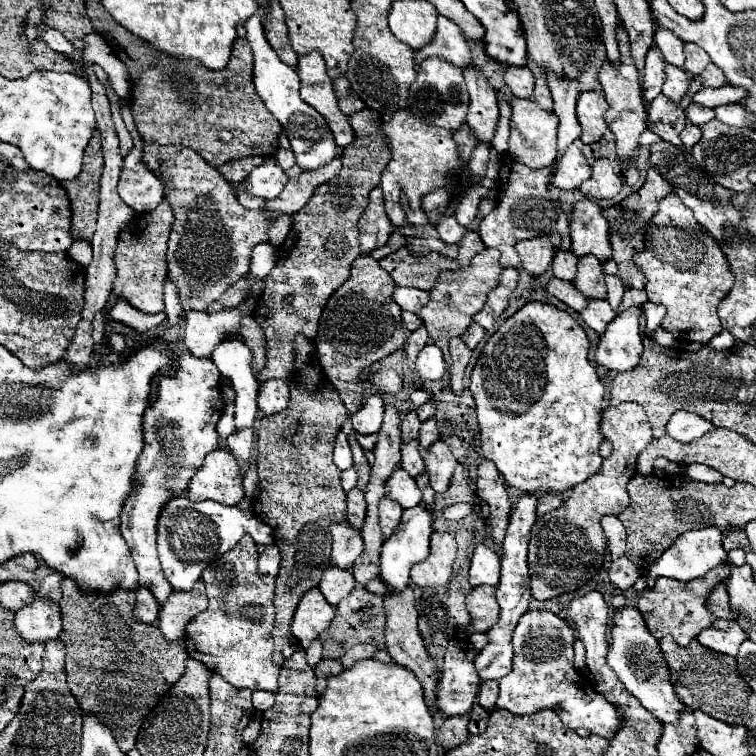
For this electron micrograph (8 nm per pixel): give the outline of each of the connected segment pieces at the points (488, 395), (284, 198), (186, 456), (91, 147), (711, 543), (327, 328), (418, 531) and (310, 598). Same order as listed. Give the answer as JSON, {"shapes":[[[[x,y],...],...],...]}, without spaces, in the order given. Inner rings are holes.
{"shapes":[[[[538,301],[526,303],[506,319],[484,345],[472,369],[470,391],[476,401],[482,455],[496,463],[508,485],[524,493],[564,493],[600,469],[602,457],[598,447],[604,439],[600,433],[604,385],[588,361],[588,349],[586,331],[566,311]]],[[[144,143],[142,147],[142,159],[146,163],[146,167],[164,181],[166,187],[166,199],[172,205],[174,211],[174,223],[172,223],[172,231],[170,231],[170,239],[168,239],[168,275],[170,279],[176,283],[176,287],[180,289],[180,301],[184,311],[206,311],[208,305],[212,301],[216,301],[222,291],[226,291],[236,279],[240,279],[248,269],[250,269],[250,255],[252,255],[252,247],[258,243],[268,241],[268,223],[270,219],[276,219],[280,215],[294,215],[298,213],[314,195],[314,189],[320,187],[326,181],[332,181],[340,169],[342,169],[342,161],[340,157],[332,159],[330,163],[318,167],[318,169],[308,169],[302,171],[298,177],[292,177],[284,191],[272,199],[266,201],[266,211],[250,211],[246,207],[240,205],[240,201],[236,199],[236,193],[232,191],[232,185],[224,179],[224,175],[212,167],[210,163],[206,163],[196,151],[182,147],[182,145],[152,145],[152,143]]],[[[182,353],[176,357],[176,361],[172,363],[172,373],[158,377],[158,385],[156,385],[156,393],[150,399],[144,417],[142,417],[142,431],[144,431],[144,449],[140,453],[140,459],[136,461],[136,473],[134,473],[134,487],[128,495],[128,499],[122,505],[122,513],[120,513],[120,533],[126,539],[126,545],[134,557],[136,569],[138,569],[138,583],[140,587],[146,587],[148,591],[154,593],[154,597],[164,603],[168,599],[168,595],[172,593],[172,585],[168,583],[160,561],[158,561],[158,551],[156,551],[156,525],[158,525],[158,517],[160,511],[164,509],[164,505],[174,499],[174,497],[182,497],[184,491],[188,489],[188,483],[192,479],[192,475],[202,467],[204,457],[218,449],[222,445],[222,439],[216,433],[216,423],[222,417],[224,411],[224,401],[220,397],[220,371],[218,367],[210,361],[210,359],[198,359],[192,353]]],[[[96,129],[86,147],[86,153],[84,153],[82,173],[72,181],[62,183],[62,187],[66,189],[66,193],[70,197],[74,239],[80,239],[80,237],[90,239],[96,231],[98,187],[100,187],[100,177],[102,177],[102,165],[104,165],[104,161],[102,161],[100,131]]],[[[706,527],[706,529],[696,529],[696,531],[686,531],[680,535],[664,555],[652,563],[652,567],[646,571],[646,577],[658,579],[658,577],[670,577],[678,581],[692,581],[696,577],[706,575],[712,567],[722,563],[726,559],[726,551],[722,549],[722,533],[716,527]]],[[[360,255],[352,263],[350,279],[334,291],[322,311],[318,335],[314,339],[318,349],[318,363],[328,381],[340,393],[348,415],[354,415],[362,407],[364,369],[376,361],[382,361],[406,343],[406,331],[400,317],[402,309],[392,299],[394,287],[394,279],[378,265],[376,259],[370,255]]],[[[416,505],[412,509],[406,509],[402,515],[400,527],[394,531],[392,537],[388,537],[380,551],[380,579],[386,583],[386,593],[402,593],[410,583],[410,569],[424,561],[428,557],[428,545],[430,545],[430,533],[432,533],[432,513]]],[[[310,589],[298,603],[292,619],[292,635],[306,649],[334,619],[336,607],[330,605],[318,589]]]]}

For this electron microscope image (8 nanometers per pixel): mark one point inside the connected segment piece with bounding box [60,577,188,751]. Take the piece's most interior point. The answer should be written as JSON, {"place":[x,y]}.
{"place":[118,667]}

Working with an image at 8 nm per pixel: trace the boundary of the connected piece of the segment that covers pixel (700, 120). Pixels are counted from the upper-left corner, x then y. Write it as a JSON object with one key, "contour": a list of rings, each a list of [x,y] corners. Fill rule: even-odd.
{"contour":[[[690,103],[688,107],[688,121],[690,123],[696,123],[696,125],[704,125],[708,121],[714,119],[714,109],[708,109],[708,107],[702,107],[698,103]]]}

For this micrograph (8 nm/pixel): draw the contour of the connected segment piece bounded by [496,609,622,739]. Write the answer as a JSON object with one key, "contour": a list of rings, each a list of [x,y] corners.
{"contour":[[[526,611],[512,633],[512,671],[498,681],[500,697],[496,707],[506,709],[512,715],[552,709],[568,729],[584,727],[590,733],[606,733],[606,737],[612,739],[612,735],[616,735],[616,727],[622,723],[622,715],[600,693],[596,693],[592,683],[574,669],[572,661],[568,661],[574,657],[574,641],[574,629],[552,611]]]}

